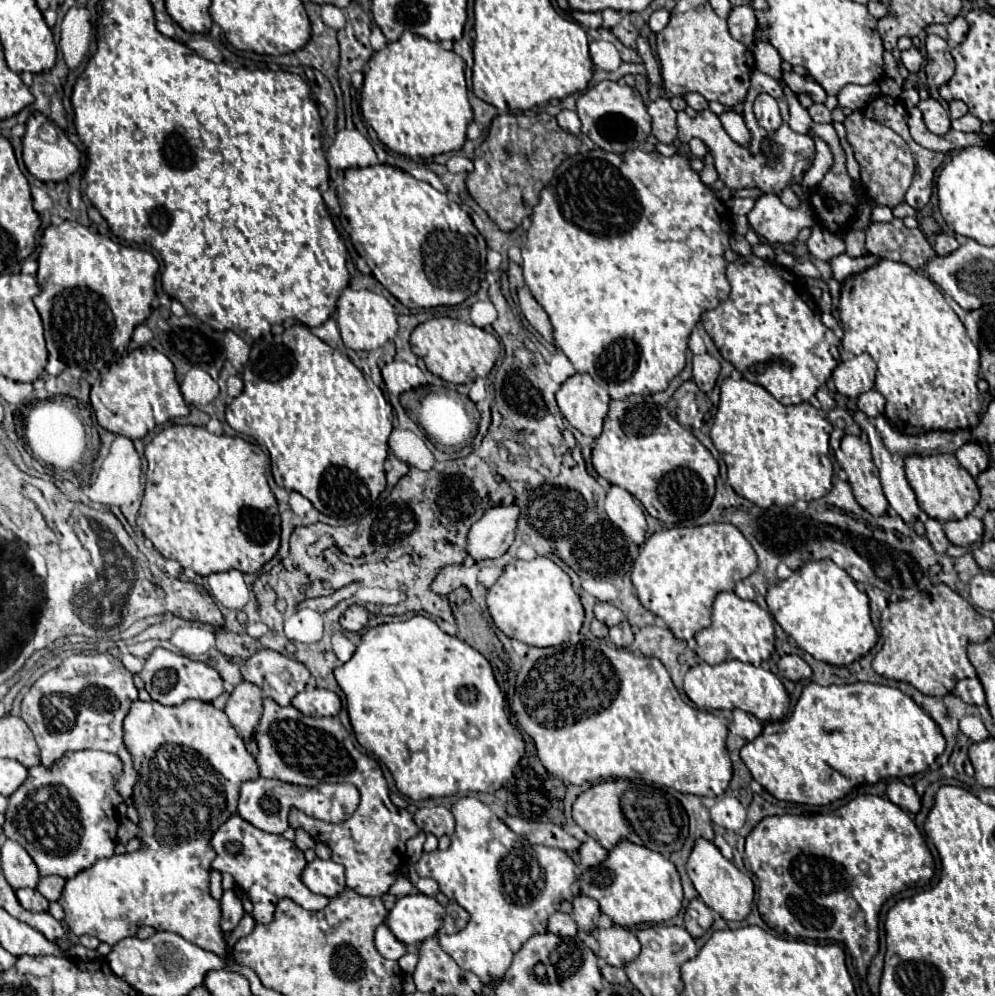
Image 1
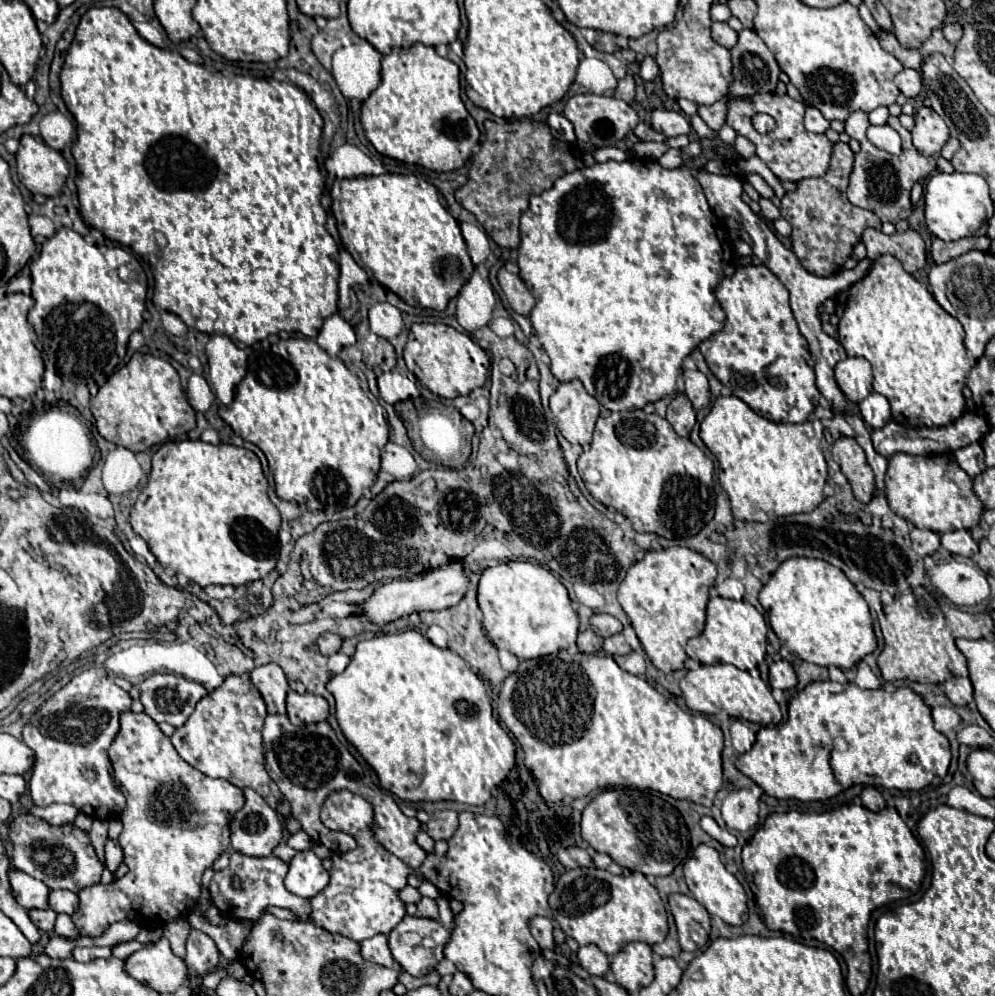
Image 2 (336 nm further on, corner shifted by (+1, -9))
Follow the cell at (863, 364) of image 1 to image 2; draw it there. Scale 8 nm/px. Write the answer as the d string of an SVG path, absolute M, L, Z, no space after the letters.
M848 356L834 366L838 388L850 402L862 402L872 392L872 366L866 358Z

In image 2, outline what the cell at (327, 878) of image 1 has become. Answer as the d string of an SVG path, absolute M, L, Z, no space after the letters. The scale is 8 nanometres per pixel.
M304 850L298 852L292 860L290 860L290 870L284 878L284 886L302 898L312 898L316 896L320 890L326 888L330 876L324 870L320 858L312 852L312 850Z

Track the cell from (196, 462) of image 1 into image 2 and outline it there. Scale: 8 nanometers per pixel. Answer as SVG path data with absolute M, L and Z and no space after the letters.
M202 440L166 442L152 456L150 480L132 508L130 522L164 568L184 574L202 588L210 584L242 586L268 576L278 560L280 512L270 502L266 490L268 482L260 460L246 448L232 444L214 446Z

